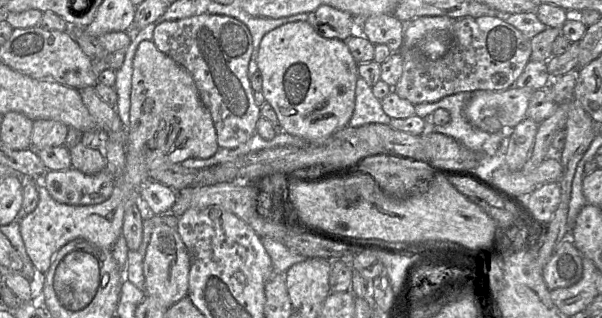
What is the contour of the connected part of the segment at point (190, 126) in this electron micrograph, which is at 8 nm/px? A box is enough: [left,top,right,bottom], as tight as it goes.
[19,40,218,273]

